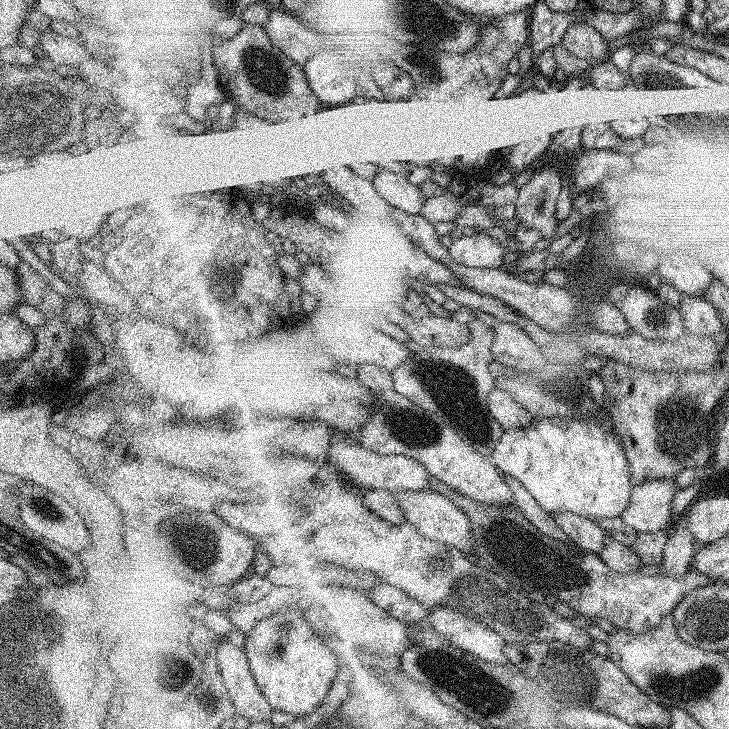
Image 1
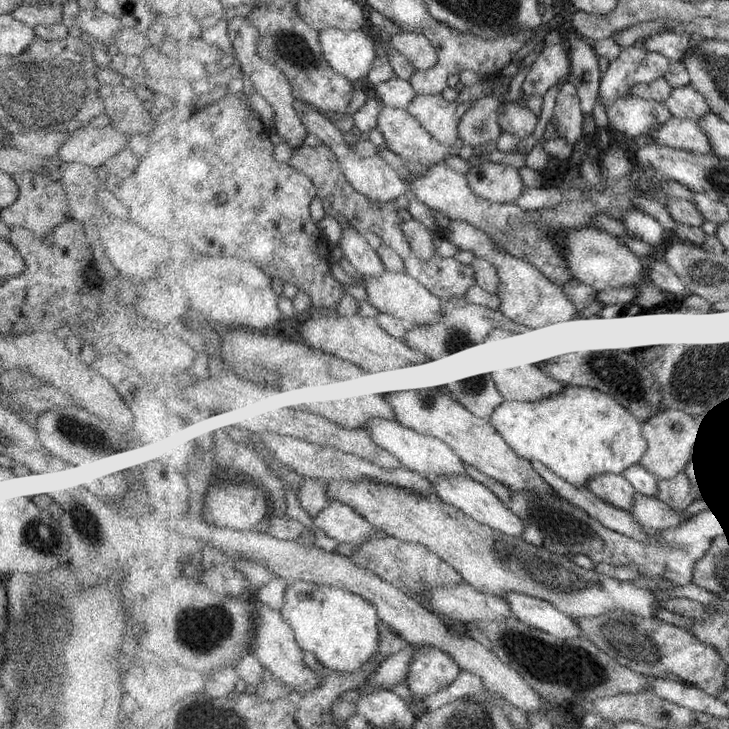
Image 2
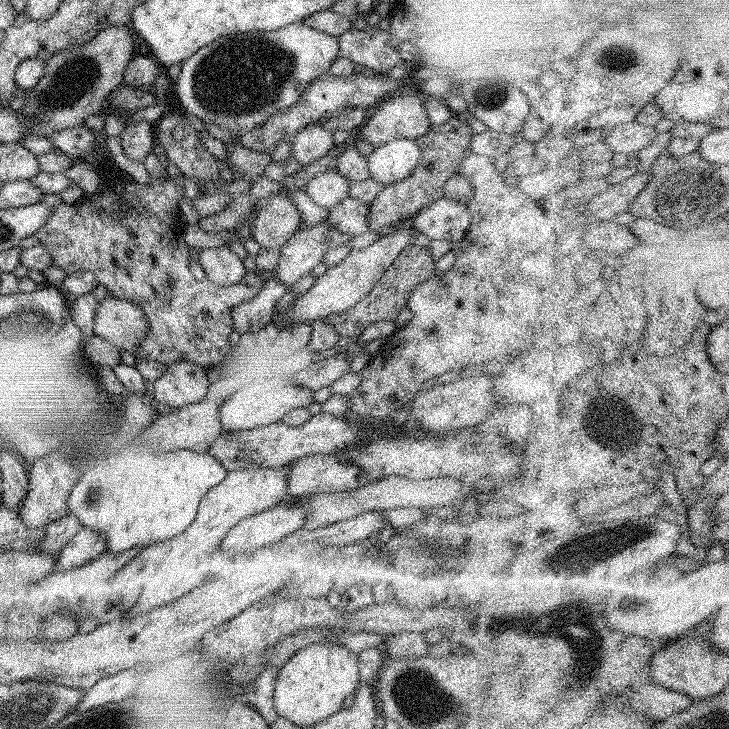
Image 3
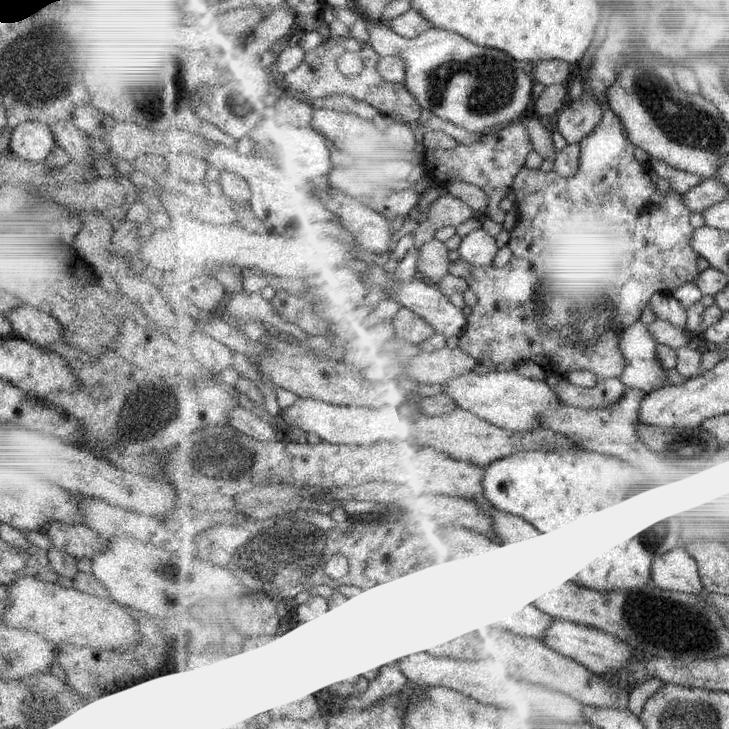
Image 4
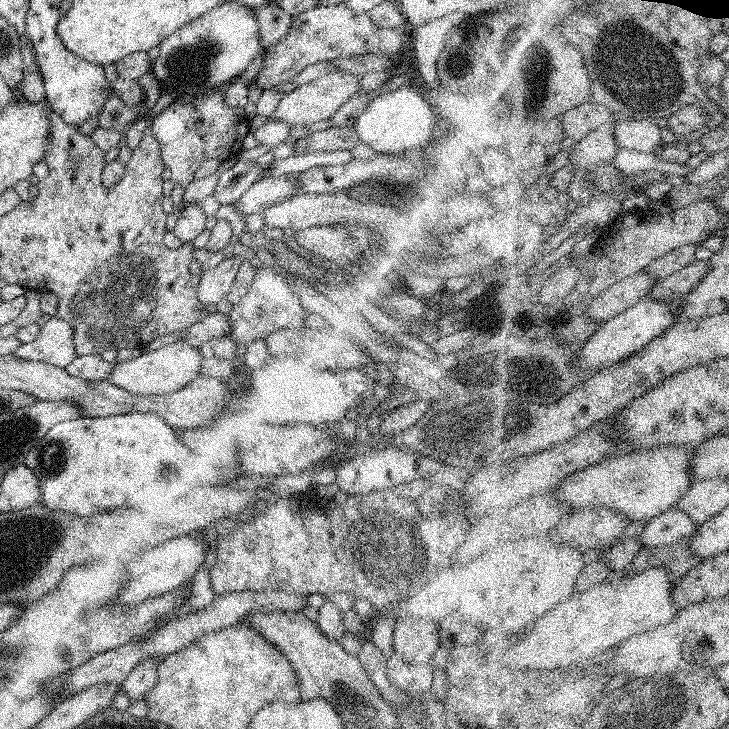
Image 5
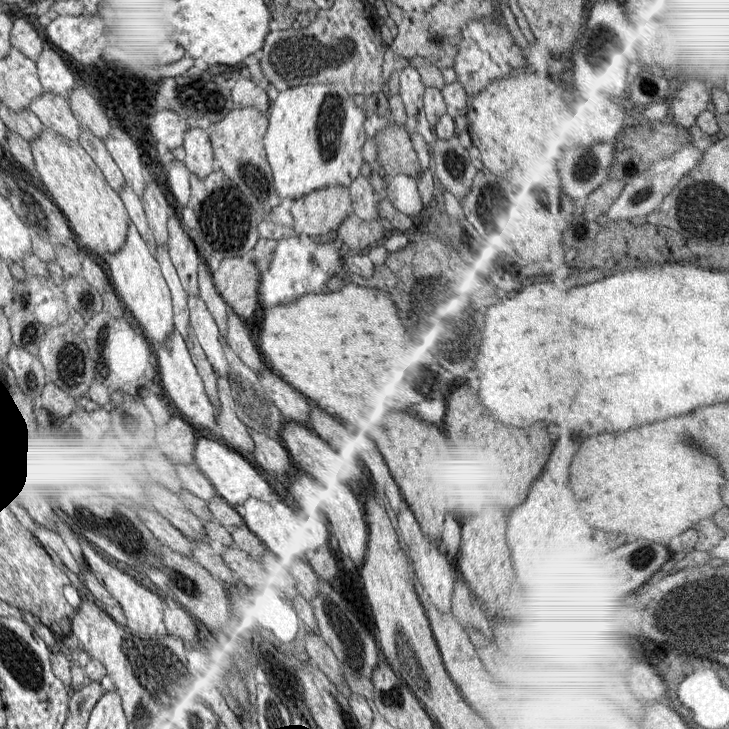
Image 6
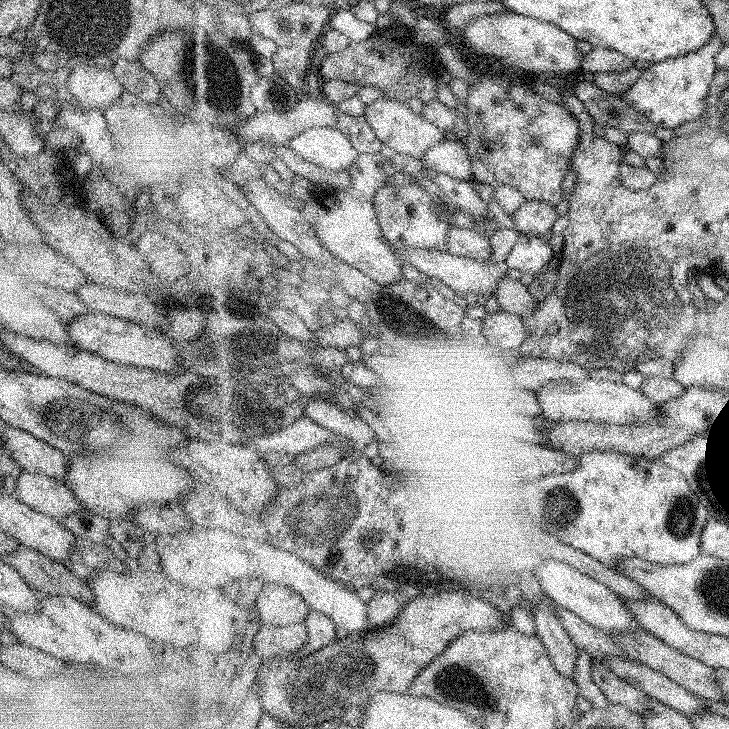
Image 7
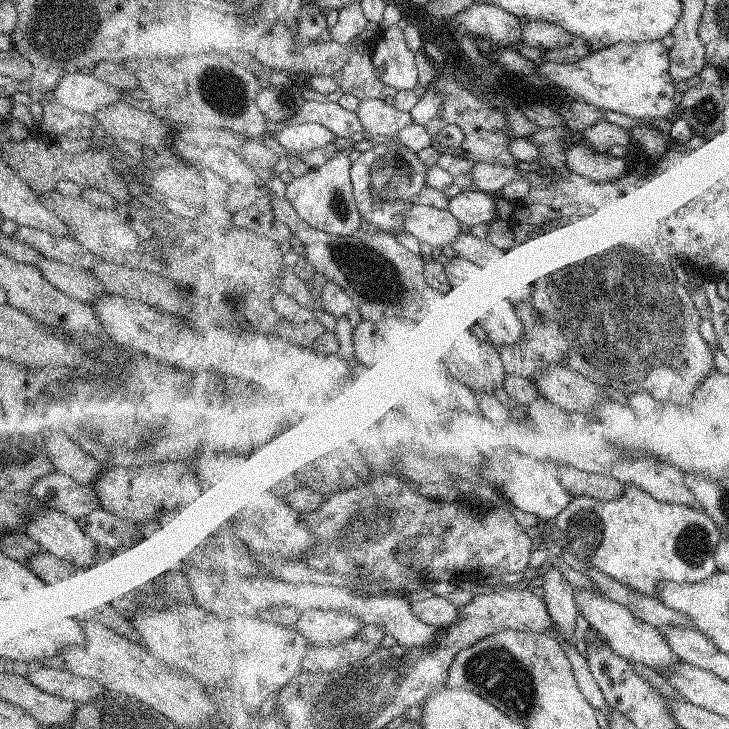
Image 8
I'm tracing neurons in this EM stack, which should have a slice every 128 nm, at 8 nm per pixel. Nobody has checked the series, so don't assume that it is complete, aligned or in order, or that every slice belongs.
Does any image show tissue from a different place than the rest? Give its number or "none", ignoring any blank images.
6

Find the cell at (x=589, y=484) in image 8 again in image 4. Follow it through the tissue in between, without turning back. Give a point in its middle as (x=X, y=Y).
(x=434, y=473)

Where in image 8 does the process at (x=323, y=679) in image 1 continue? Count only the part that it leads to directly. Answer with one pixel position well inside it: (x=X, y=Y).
(x=467, y=728)

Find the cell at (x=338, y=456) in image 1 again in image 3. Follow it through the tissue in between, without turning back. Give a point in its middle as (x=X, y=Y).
(x=273, y=523)

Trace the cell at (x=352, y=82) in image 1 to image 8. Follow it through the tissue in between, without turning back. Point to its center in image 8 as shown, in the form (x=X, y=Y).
(x=305, y=137)

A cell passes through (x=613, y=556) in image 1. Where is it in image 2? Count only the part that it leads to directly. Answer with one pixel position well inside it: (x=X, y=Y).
(x=654, y=513)

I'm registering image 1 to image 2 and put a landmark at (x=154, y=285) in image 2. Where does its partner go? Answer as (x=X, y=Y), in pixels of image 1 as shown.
(x=142, y=369)

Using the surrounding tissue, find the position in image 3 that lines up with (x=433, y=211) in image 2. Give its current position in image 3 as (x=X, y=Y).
(x=273, y=308)

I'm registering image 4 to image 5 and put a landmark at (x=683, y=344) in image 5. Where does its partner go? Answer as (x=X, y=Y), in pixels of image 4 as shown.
(x=4, y=391)

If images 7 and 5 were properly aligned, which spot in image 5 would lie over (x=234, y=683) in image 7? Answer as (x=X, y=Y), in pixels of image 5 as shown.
(x=452, y=726)

